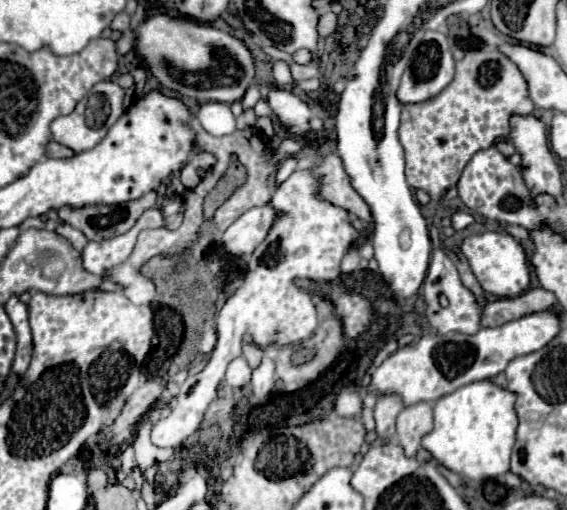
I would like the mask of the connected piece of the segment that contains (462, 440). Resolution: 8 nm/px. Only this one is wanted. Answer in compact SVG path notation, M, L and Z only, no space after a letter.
M479 380L457 388L451 394L441 396L433 410L435 410L435 426L429 434L423 436L423 448L431 452L431 456L441 462L451 472L457 472L467 483L481 485L489 479L495 479L505 472L509 472L509 458L515 442L517 430L517 414L515 414L515 392L497 386L493 380Z

